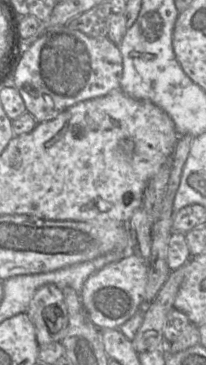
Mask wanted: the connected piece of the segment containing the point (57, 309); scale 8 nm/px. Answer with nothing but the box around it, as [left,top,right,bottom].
[26,284,67,346]

